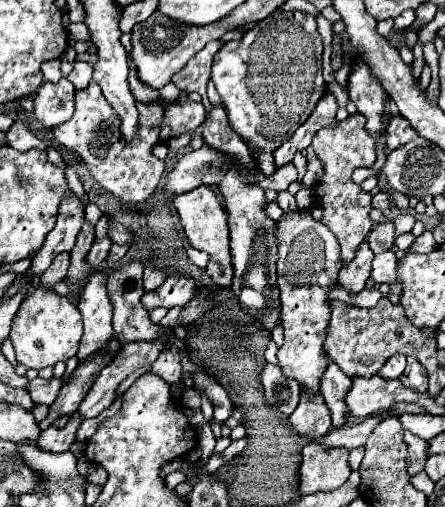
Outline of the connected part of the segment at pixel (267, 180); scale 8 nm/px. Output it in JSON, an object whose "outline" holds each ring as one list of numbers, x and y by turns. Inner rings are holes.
{"outline":[[290,162,290,164,282,166,282,168,278,168,272,176,260,174,256,180,258,180,256,184,262,186,264,190,286,190,290,182,296,182,296,168]]}

